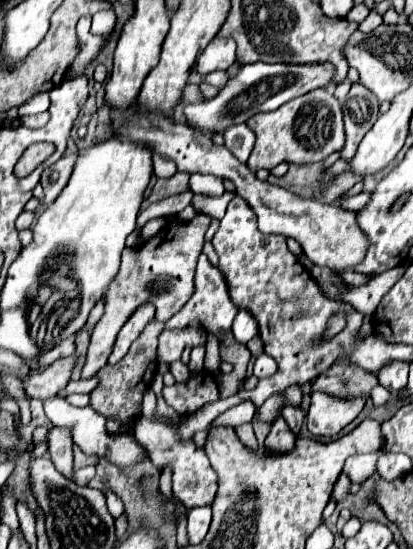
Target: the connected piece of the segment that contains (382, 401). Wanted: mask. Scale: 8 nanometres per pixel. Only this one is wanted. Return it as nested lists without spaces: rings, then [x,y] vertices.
[[[380,384],[375,386],[371,391],[371,398],[375,407],[387,405],[391,400],[391,394]]]

